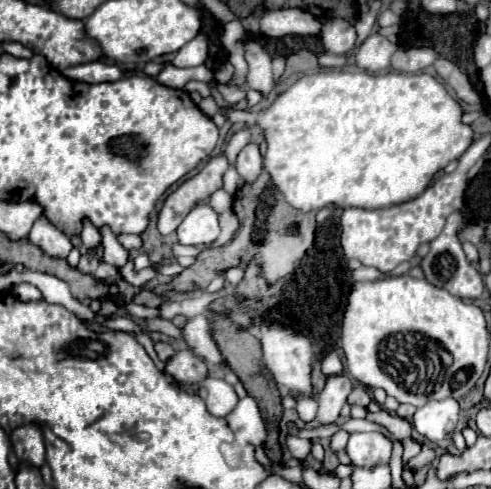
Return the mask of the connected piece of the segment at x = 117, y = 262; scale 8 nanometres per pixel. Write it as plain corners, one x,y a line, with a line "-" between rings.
109,227
101,229
101,237
103,237
103,261
119,271
129,261
131,253
117,241
117,237
109,231

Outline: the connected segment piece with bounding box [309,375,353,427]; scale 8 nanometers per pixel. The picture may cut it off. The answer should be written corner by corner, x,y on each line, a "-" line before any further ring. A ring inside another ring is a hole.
335,375
327,379
325,389
319,393
319,411
315,419
309,423
309,427
323,427
329,423
335,423
339,419
339,411
345,405
353,385
345,375

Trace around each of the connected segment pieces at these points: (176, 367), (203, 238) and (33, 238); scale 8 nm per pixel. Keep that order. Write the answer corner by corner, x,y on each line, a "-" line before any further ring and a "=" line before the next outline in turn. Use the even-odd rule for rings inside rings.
179,351
165,367
165,371
179,383
199,385
207,377
207,365
191,351
=
209,205
195,207
183,223
177,227
177,241
181,245
205,245
217,239
219,221
217,213
=
45,219
35,221
35,225
33,225
27,239
33,245
37,245
43,253
47,253
49,257
65,259
69,255
69,251
73,249
69,237
61,235
61,231
57,231
51,223
45,223

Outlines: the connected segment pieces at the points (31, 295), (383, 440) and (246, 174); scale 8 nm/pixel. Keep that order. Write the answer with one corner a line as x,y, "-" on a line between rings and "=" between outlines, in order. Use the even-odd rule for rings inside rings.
19,283
19,285
15,285
12,293
15,293
15,297
21,299
21,301
41,301
43,299
41,291
35,285
31,285
31,283
=
351,433
347,455
353,465
373,469
381,463
389,463
391,441
381,433
=
249,143
237,157
237,165
235,165
237,173
241,175
241,179
245,183
253,183
259,173
261,173
261,153
259,153
259,145

